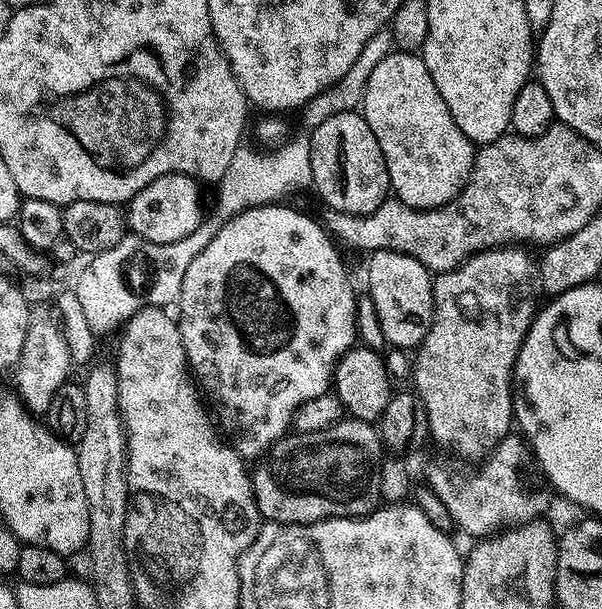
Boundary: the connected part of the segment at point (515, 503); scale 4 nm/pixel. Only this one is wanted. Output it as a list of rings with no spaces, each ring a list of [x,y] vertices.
[[[508,435],[482,458],[480,465],[483,466],[472,473],[466,473],[455,465],[435,465],[428,471],[426,484],[449,509],[458,532],[475,537],[471,539],[486,539],[544,516],[543,512],[551,505],[552,494],[546,488],[531,485],[523,470],[523,453],[525,442],[522,436]]]

